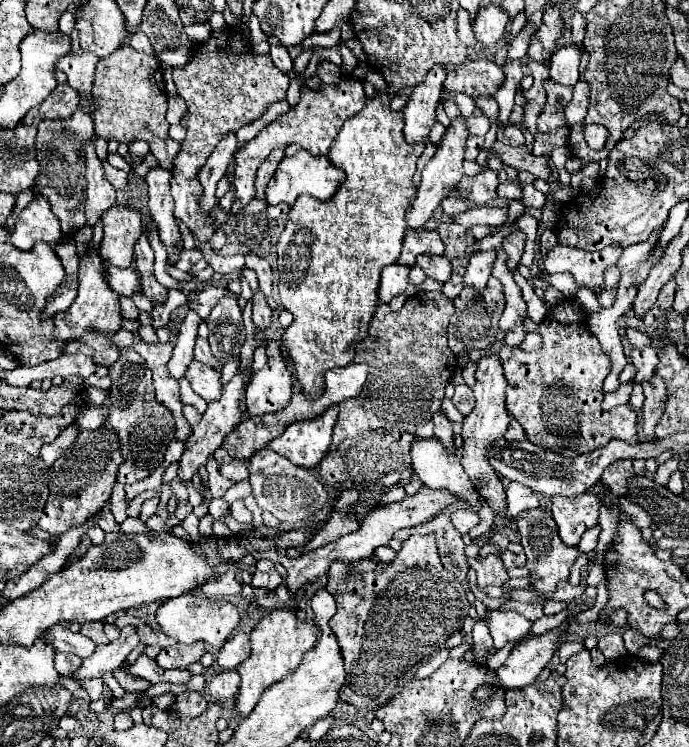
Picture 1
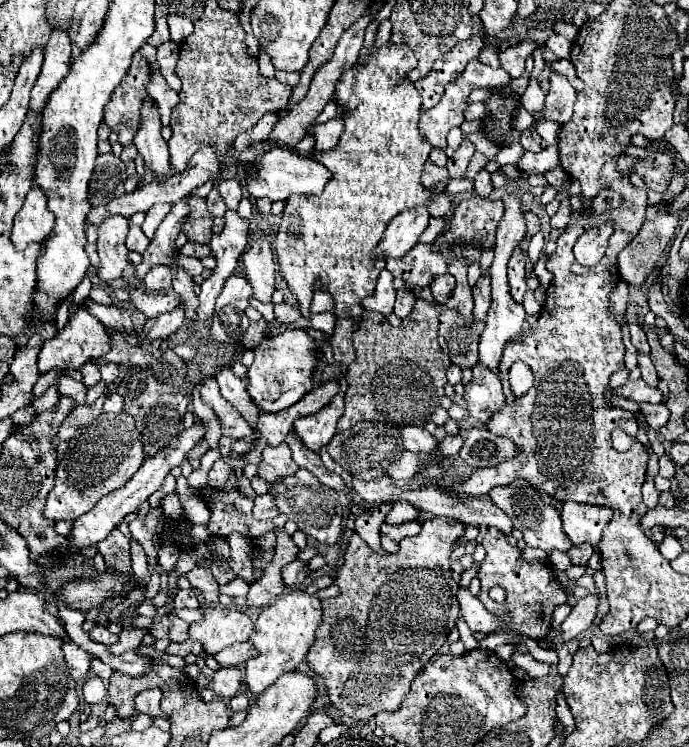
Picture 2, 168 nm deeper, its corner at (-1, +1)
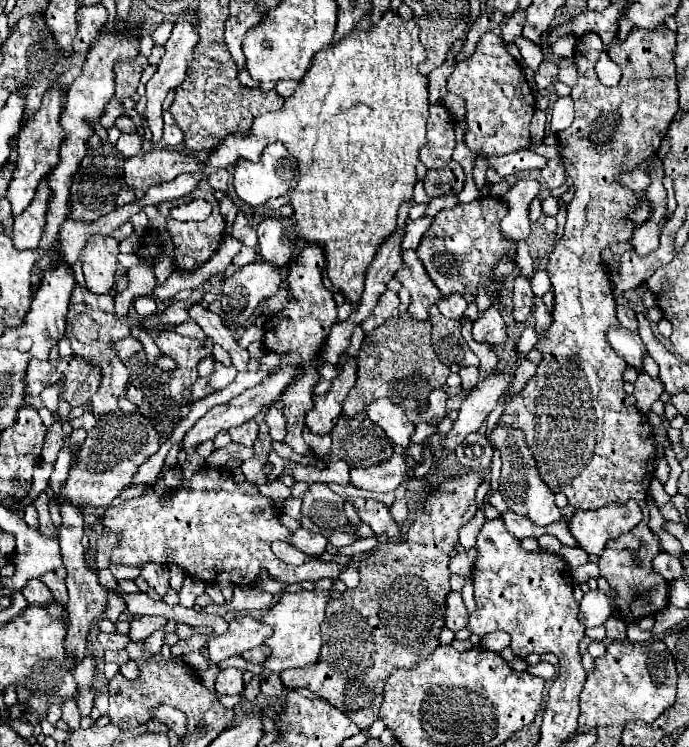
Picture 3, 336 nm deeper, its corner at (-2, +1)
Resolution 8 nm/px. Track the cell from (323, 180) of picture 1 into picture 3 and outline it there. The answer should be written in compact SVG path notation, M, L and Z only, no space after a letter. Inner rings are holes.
M273 142L269 144L259 162L251 162L251 160L239 160L237 166L235 166L235 172L233 172L233 188L237 192L237 196L251 204L251 206L261 206L265 204L269 198L279 198L279 196L285 196L287 190L291 186L295 186L295 180L297 180L297 162L295 158L289 155L287 149L281 142Z

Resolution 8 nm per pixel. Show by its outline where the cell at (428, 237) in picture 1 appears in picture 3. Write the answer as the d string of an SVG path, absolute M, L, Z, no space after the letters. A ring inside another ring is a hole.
M415 250L403 252L403 266L395 272L395 278L411 294L411 304L407 312L417 320L425 320L429 316L429 308L441 298L441 292L437 292L437 286L433 284L433 280L429 280L429 274L425 272L425 266L417 260Z

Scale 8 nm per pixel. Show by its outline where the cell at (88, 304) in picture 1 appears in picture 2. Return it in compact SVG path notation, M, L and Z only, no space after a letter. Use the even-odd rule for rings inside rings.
M82 304L78 308L78 312L70 318L66 328L58 334L58 338L54 336L52 340L44 342L44 346L42 346L40 354L38 354L38 370L40 370L40 374L50 372L52 368L62 368L62 370L66 368L66 370L80 372L80 368L84 364L98 360L108 350L110 350L110 340L108 340L108 332L104 332L104 324L100 324L94 316L90 316L86 312L86 306Z

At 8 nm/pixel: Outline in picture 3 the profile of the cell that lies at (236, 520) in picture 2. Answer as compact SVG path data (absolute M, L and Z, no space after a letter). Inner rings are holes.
M203 466L187 486L179 486L175 496L167 498L165 504L161 504L163 496L157 496L153 490L147 490L147 494L139 498L131 498L119 506L109 506L103 516L105 532L119 532L123 534L121 544L113 550L111 562L127 564L127 566L139 566L145 562L155 564L177 564L181 566L189 576L195 576L205 582L229 582L229 584L253 584L259 572L269 572L275 580L295 584L303 580L321 580L321 578L337 578L341 572L341 564L327 564L327 562L307 562L305 566L287 566L285 562L277 560L271 552L273 540L287 540L291 532L279 522L277 510L269 506L269 498L261 496L257 486L253 482L235 482L231 476L223 476L219 468ZM205 476L211 476L205 484ZM255 508L263 508L259 516L253 514ZM205 538L209 542L205 542Z

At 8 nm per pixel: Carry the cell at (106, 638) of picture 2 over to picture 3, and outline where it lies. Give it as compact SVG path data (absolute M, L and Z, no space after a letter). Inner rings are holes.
M99 632L97 634L97 640L99 644L105 648L105 650L123 650L125 644L129 642L129 636L127 634L107 634L107 632Z

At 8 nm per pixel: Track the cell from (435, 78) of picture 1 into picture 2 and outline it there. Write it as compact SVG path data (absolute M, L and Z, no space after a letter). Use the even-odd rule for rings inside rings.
M484 30L474 32L468 40L456 44L450 52L438 58L430 74L416 82L416 90L422 96L422 108L432 108L440 102L440 98L444 96L444 88L464 72L470 60L478 58L486 36L488 34Z

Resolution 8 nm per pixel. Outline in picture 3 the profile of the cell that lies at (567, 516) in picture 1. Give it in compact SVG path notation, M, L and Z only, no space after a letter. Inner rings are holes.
M629 500L627 504L609 504L599 510L577 510L569 520L569 532L573 532L579 548L591 556L601 556L609 538L629 532L639 522L641 508L635 500Z

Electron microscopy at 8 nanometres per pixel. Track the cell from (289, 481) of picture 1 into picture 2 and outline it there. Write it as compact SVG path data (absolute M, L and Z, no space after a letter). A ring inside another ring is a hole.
M300 468L296 476L290 476L272 484L270 492L276 496L276 508L280 510L280 514L286 514L288 520L296 522L298 530L316 538L320 544L332 546L338 542L338 536L342 530L342 518L344 518L340 494L328 486L322 486L314 474Z

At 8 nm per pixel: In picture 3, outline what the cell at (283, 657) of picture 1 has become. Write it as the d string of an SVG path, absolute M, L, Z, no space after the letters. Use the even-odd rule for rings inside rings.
M299 590L299 592L285 592L281 600L261 618L261 622L269 624L273 628L273 634L269 640L265 640L265 646L271 648L269 658L265 658L263 668L269 672L285 672L287 668L301 668L311 666L319 658L321 650L321 634L319 626L325 620L325 606L329 602L327 590Z

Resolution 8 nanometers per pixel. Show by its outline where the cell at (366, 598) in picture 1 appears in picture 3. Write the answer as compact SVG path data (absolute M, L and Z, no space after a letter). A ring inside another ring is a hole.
M467 472L463 476L451 478L431 494L423 514L417 514L409 530L401 540L383 540L375 552L365 556L357 570L361 582L353 590L343 592L343 600L327 604L327 618L321 624L323 648L321 656L313 666L285 670L281 682L289 688L309 688L319 698L327 700L335 708L341 708L361 730L367 730L379 716L381 696L385 684L393 670L413 668L417 660L427 660L431 652L439 646L439 634L445 628L445 596L451 592L449 586L449 554L459 542L459 530L475 516L475 490L481 484L479 472Z

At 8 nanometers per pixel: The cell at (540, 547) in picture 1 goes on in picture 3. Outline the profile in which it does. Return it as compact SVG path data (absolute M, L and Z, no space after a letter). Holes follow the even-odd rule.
M495 426L491 436L489 436L491 444L501 452L501 460L503 460L503 468L501 468L501 478L499 478L499 490L501 496L507 502L507 508L515 514L523 514L529 520L533 520L539 526L545 524L553 524L553 520L561 520L561 510L555 506L555 496L553 492L545 486L545 482L539 478L537 472L537 464L533 460L533 454L529 452L527 444L525 444L525 434L515 428L499 428Z

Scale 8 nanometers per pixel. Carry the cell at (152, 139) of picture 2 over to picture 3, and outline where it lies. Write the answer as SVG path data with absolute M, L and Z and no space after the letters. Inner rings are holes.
M195 10L189 12L185 18L177 20L175 26L173 26L173 32L165 44L165 56L161 58L159 62L159 70L151 76L151 80L147 82L147 92L145 92L145 98L147 98L147 106L145 106L145 118L147 118L147 124L149 124L149 130L151 130L151 142L157 144L161 142L161 132L163 132L163 118L161 118L161 106L163 106L163 100L167 96L167 92L171 88L177 88L179 84L183 84L185 76L187 76L187 68L191 64L191 56L193 56L193 46L197 44L197 32L195 32L195 26L193 26L193 20L195 20Z

